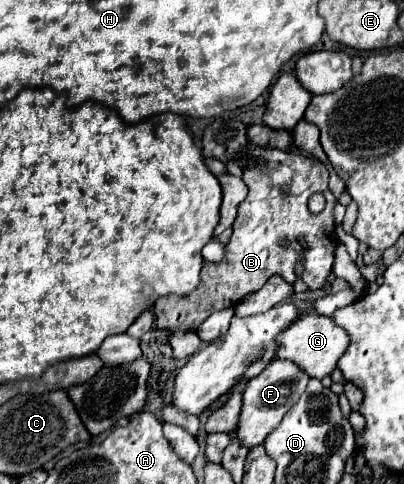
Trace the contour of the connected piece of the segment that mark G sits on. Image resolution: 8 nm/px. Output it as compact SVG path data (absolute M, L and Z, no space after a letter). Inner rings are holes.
M303 314L289 328L285 328L277 336L277 352L275 358L279 360L291 360L297 364L307 376L311 378L325 378L335 368L337 360L347 348L347 334L333 324L331 318L319 316L319 314Z

